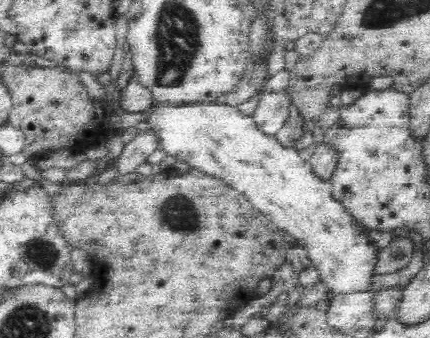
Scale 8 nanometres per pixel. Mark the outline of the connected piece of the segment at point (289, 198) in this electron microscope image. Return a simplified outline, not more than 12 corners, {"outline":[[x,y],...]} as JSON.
{"outline":[[154,104],[159,148],[245,195],[328,293],[379,250],[297,148],[227,104]]}

